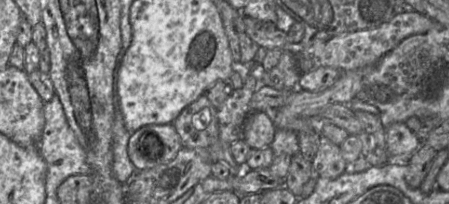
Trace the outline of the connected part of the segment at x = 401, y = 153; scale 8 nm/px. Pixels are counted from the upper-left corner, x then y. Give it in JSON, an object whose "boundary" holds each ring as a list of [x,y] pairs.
{"boundary":[[[395,122],[386,128],[386,142],[389,163],[408,162],[422,143],[404,122]]]}

